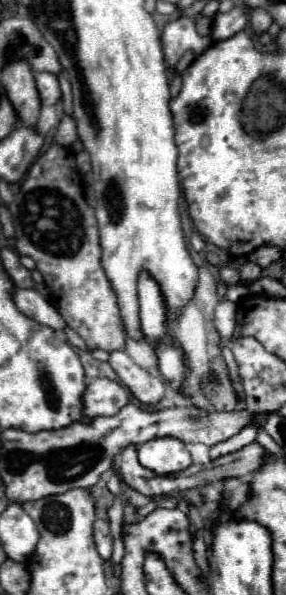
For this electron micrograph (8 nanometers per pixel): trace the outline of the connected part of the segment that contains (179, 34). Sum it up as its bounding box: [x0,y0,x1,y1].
[162,17,210,67]

